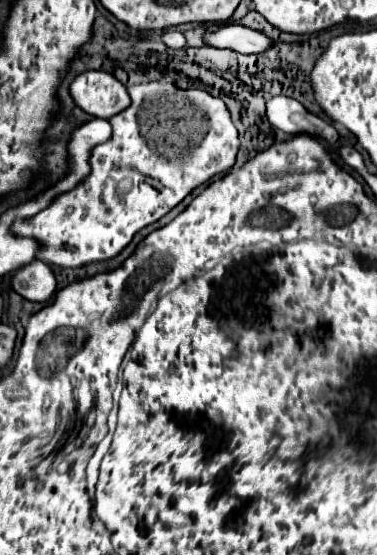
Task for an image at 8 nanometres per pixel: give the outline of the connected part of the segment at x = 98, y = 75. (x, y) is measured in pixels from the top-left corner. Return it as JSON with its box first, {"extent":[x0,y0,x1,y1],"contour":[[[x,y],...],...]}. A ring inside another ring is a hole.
{"extent":[70,71,130,119],"contour":[[[84,71],[70,83],[74,103],[94,117],[108,119],[130,105],[126,87],[106,71]]]}

